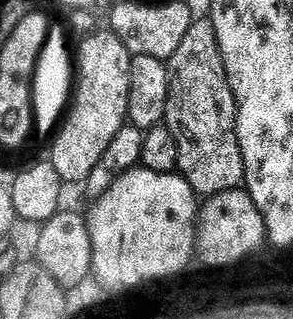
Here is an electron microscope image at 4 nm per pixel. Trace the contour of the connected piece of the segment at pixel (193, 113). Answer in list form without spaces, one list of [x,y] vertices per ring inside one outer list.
[[[193,20],[187,35],[183,35],[183,43],[179,43],[175,55],[169,57],[167,64],[169,94],[163,124],[170,129],[178,145],[177,169],[181,176],[187,178],[197,194],[205,199],[223,191],[242,188],[245,184],[245,164],[237,134],[237,100],[225,70],[223,55],[219,51],[212,20]]]

